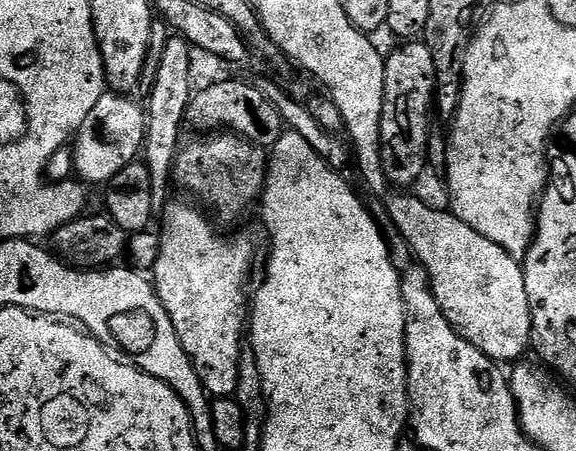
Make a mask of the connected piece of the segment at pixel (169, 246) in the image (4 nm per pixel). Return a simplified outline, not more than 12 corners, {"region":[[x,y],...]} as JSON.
{"region":[[192,205],[158,229],[156,294],[204,392],[231,398],[252,241]]}

